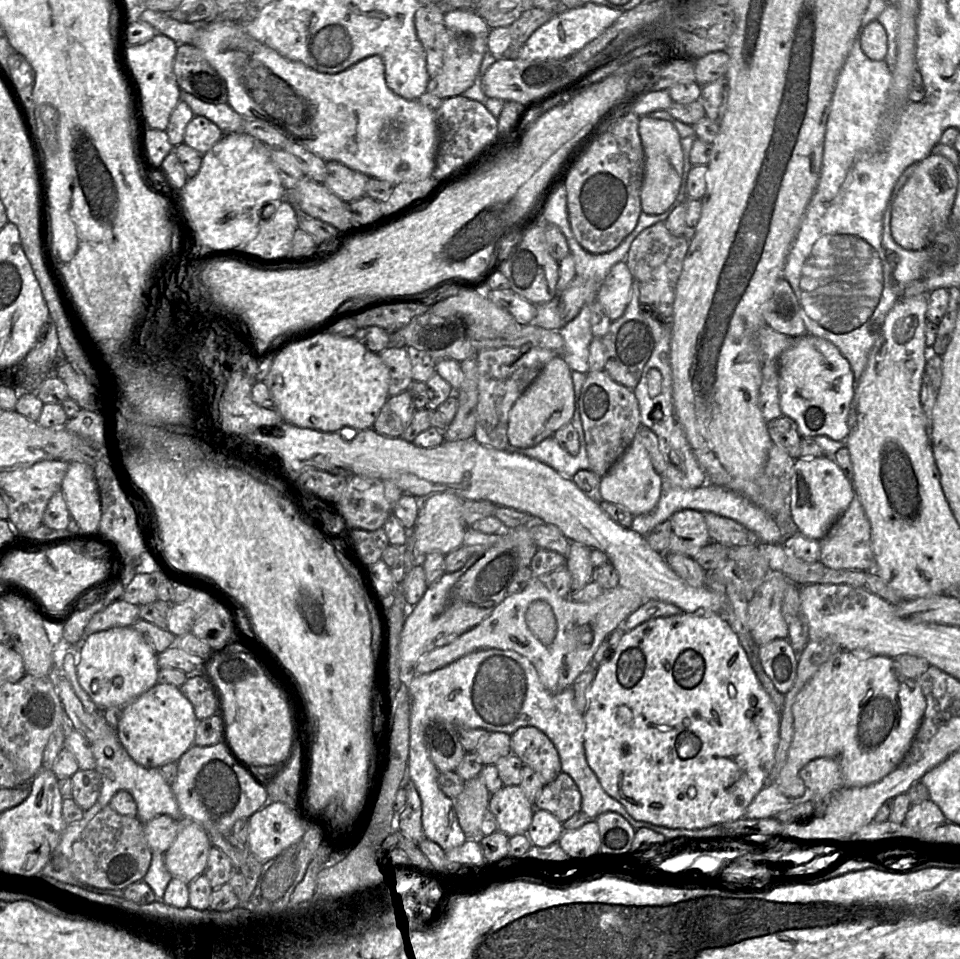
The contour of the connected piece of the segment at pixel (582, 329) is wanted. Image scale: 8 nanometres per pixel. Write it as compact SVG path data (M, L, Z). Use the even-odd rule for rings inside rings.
M591 304L582 307L576 317L557 330L565 342L563 358L572 372L589 372L589 346L594 338L591 331Z

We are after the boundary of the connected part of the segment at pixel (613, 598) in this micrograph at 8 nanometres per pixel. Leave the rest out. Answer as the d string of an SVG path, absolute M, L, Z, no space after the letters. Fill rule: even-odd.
M533 576L525 590L507 596L478 625L429 650L414 666L412 674L433 672L479 650L511 650L526 657L535 666L546 690L558 694L573 686L580 674L591 664L601 643L621 627L629 615L648 601L619 585L605 590L591 602L579 603L570 596L557 596L540 578Z

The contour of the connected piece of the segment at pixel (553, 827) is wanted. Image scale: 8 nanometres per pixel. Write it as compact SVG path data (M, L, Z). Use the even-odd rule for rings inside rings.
M534 810L532 822L527 831L532 845L548 847L558 843L563 832L562 823L555 816L545 810Z

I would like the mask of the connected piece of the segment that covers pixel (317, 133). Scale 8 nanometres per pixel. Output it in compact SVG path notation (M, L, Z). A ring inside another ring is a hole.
M212 21L201 24L196 33L196 43L207 62L224 78L228 89L227 103L231 108L244 118L258 118L273 125L290 141L300 144L310 150L318 157L327 161L338 161L345 166L366 174L369 177L386 180L393 185L402 182L416 182L431 177L435 166L435 156L438 144L435 112L418 102L418 100L406 100L395 94L386 84L385 65L378 55L369 56L350 68L337 74L327 74L315 71L300 62L291 61L272 48L266 46L247 34L240 26L239 22Z

